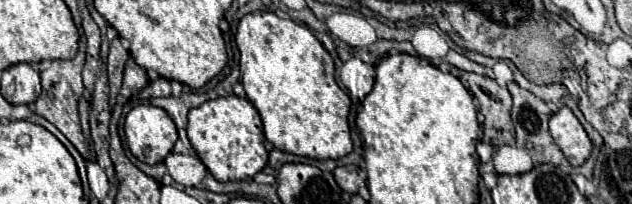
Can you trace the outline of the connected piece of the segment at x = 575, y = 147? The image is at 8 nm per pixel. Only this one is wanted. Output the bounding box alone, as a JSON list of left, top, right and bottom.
[549,106,591,166]

